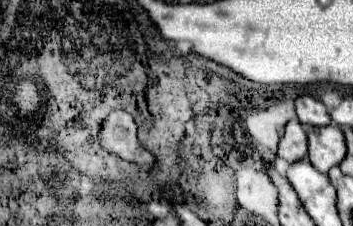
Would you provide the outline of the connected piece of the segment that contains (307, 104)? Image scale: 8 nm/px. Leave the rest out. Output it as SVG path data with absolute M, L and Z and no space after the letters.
M302 95L296 99L296 115L306 125L328 125L330 123L330 115L326 107L310 95Z

